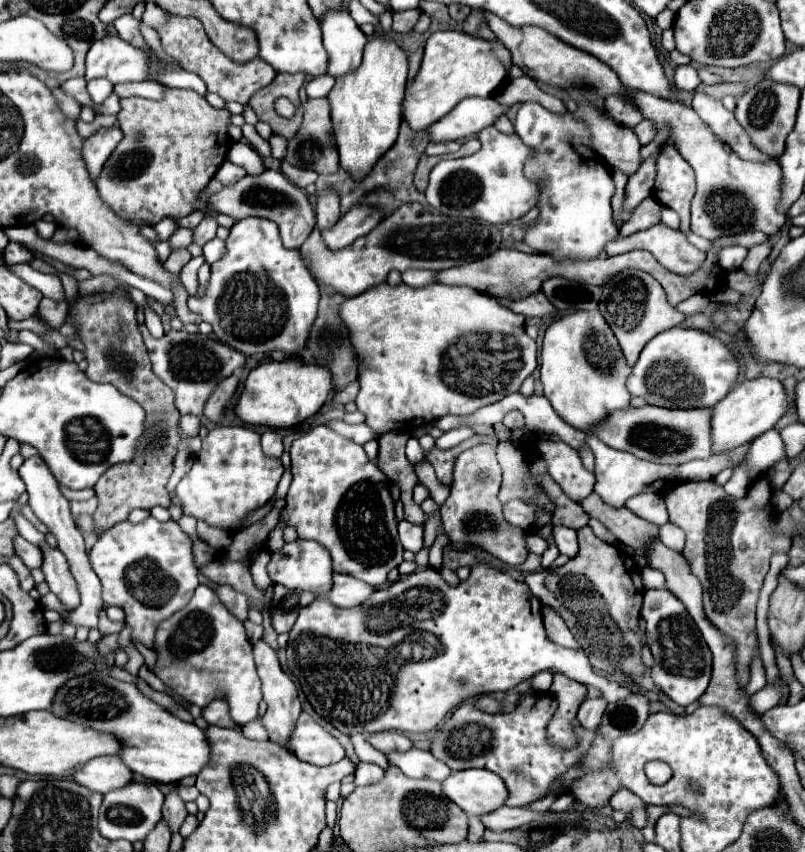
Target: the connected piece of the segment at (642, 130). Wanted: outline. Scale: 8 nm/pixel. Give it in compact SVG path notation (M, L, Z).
M643 119L635 128L634 131L642 146L647 145L656 135L653 124L646 119Z

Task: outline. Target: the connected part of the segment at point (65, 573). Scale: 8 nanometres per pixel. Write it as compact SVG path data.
M44 543L40 549L44 555L42 571L44 571L50 591L60 599L60 603L68 611L76 609L80 605L80 593L78 593L78 583L74 581L74 577L70 573L66 557L62 555L62 551L48 547L48 543Z

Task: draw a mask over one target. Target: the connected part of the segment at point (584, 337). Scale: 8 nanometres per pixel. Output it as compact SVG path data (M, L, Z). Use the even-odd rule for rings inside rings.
M576 311L548 325L542 341L542 351L540 351L540 381L544 387L544 395L552 403L554 411L568 425L588 433L588 429L594 423L602 421L610 411L626 409L630 401L630 393L626 391L628 375L630 375L630 367L624 361L620 345L598 311Z

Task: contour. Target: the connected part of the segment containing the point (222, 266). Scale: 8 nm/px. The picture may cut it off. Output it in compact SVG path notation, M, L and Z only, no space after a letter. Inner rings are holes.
M246 217L242 221L236 221L230 229L230 237L226 239L226 255L210 265L210 283L206 295L202 299L190 297L188 309L200 313L204 321L212 325L214 335L232 349L238 349L240 353L254 355L282 351L288 357L298 357L308 347L310 329L314 325L314 317L318 311L318 299L320 289L314 277L306 269L298 251L286 249L282 245L278 225L274 225L274 221L268 219Z

